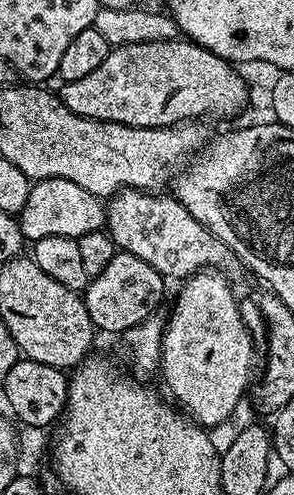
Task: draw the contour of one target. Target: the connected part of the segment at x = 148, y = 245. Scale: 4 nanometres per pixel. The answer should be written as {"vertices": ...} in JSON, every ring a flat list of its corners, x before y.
{"vertices":[[118,190,111,195,105,209,107,211,105,229,115,241,116,247,124,254,132,254,138,256,140,260,145,260,145,264,153,264,153,268,157,268,157,272,162,274,164,279,186,280,193,274,211,271,235,280,239,270,241,271,239,257,221,239,213,236,209,228,193,220,190,212,174,196,160,196,158,193,145,190]]}

